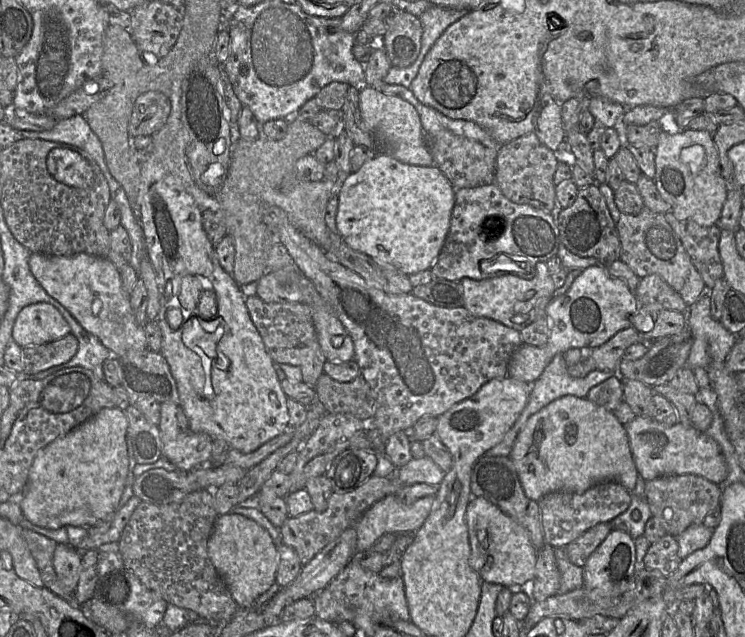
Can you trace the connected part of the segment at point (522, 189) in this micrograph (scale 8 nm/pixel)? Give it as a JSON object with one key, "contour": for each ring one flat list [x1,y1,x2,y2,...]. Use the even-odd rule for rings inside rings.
{"contour":[[532,131,500,145,496,158,495,184,502,194,516,204,527,204,551,213,556,206,553,176,558,165,555,153]]}

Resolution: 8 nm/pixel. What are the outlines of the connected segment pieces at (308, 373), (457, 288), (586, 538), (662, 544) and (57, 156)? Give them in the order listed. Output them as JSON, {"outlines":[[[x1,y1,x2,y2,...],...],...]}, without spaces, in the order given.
{"outlines":[[[257,295,247,297,246,306,272,360,276,364,300,367,303,382,315,388,319,377,324,373,327,358,318,341,311,308,299,302,268,303]],[[434,278,428,284,413,287,415,297,442,308,463,307,463,288,460,282]],[[610,522,600,523,567,544,565,550,569,561,579,567,585,566,590,555,612,530]],[[667,534,650,545,644,557,643,566,648,570,658,570,668,577,678,569,682,560,679,556,676,537]],[[53,148,47,156,47,170,60,183,75,188,88,188,94,183,94,172,88,161,78,152]]]}

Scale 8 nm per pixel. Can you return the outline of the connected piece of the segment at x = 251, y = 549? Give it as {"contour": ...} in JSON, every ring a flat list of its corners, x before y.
{"contour":[[232,512,219,515,208,540,208,555,240,608,252,607,258,597,276,582,277,546,265,528,243,515]]}

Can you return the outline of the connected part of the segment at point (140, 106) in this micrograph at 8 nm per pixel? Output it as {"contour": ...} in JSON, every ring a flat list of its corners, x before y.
{"contour":[[149,91,139,95,129,119,130,137,152,136,165,124,170,110,169,99,159,91]]}

